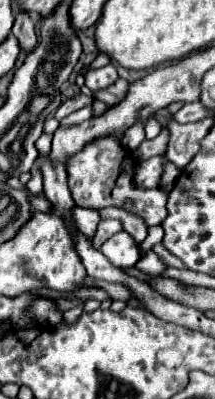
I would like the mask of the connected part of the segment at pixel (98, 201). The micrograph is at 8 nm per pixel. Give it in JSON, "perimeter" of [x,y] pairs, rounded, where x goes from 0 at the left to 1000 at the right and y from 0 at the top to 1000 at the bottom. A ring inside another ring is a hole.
{"perimeter":[[[488,338],[451,348],[451,363],[405,363],[395,373],[358,378],[312,404],[312,454],[330,474],[330,494],[349,514],[367,519],[553,519],[572,529],[600,529],[674,554],[674,564],[749,564],[749,554],[777,539],[767,509],[786,484],[749,469],[721,474],[665,474],[619,454],[637,404],[628,393],[563,363],[553,343]]]}

